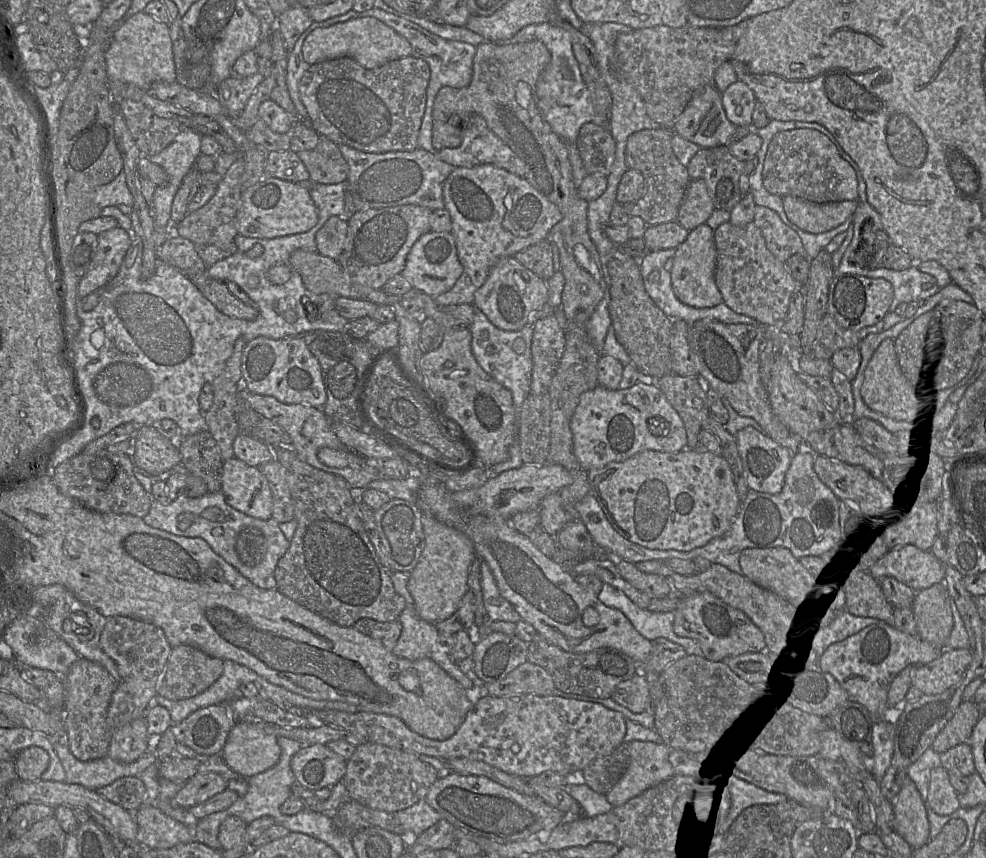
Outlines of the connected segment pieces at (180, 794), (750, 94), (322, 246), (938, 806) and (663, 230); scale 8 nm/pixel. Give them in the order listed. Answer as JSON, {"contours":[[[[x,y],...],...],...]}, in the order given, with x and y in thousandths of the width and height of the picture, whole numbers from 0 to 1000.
{"contours":[[[[201,901],[188,911],[176,928],[174,938],[187,943],[195,942],[229,921],[230,914],[220,901]]],[[[747,93],[731,111],[738,140],[746,148],[761,147],[767,122],[765,107],[755,96]]],[[[336,252],[320,272],[319,281],[323,294],[341,303],[347,295],[353,270],[353,258]]],[[[954,893],[944,899],[939,938],[953,951],[963,950],[975,941],[974,928],[963,913],[961,899]]],[[[687,258],[657,262],[652,279],[659,293],[684,289],[692,284],[699,269]]]]}

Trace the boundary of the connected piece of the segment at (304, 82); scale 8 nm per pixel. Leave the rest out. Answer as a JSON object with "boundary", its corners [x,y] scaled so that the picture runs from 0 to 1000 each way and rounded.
{"boundary":[[[417,64],[371,80],[354,66],[317,75],[303,97],[305,117],[312,131],[316,148],[342,169],[352,169],[372,178],[418,176],[424,171],[424,157],[431,131],[432,105],[436,91],[434,75]]]}

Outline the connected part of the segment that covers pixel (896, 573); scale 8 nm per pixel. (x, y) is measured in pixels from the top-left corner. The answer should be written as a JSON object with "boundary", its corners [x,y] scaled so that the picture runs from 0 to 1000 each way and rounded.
{"boundary":[[[919,635],[882,657],[881,669],[887,675],[906,672],[930,690],[957,678],[959,666],[958,659],[944,642]]]}

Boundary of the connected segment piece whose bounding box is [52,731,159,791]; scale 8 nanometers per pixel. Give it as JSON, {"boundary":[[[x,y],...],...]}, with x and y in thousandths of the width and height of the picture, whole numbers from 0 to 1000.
{"boundary":[[[67,852],[66,860],[54,861],[53,866],[66,899],[66,911],[80,914],[95,922],[123,906],[141,906],[148,895],[161,888],[155,873],[149,874],[139,886],[131,889],[121,888],[110,881],[82,887],[72,878],[68,868]]]}

